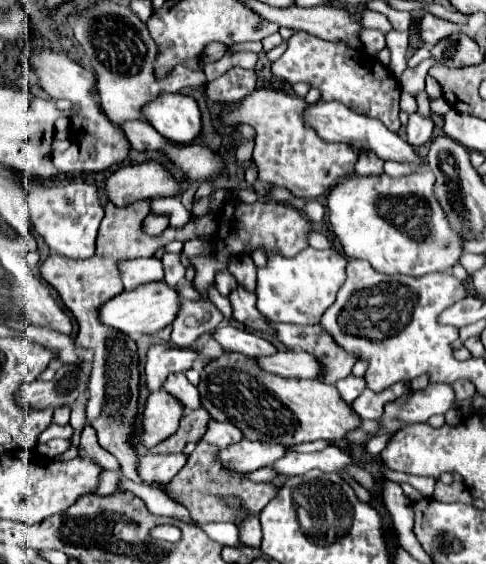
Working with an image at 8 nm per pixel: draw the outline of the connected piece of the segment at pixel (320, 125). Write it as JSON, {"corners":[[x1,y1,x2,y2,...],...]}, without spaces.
{"corners":[[317,102,311,104,305,112,303,112,303,120,307,122,309,128,315,128,315,132,325,140,325,142,343,142,353,146,355,150,373,150,379,158,383,160,407,160,411,166,419,166,419,158,413,152,413,146,403,142,395,132,387,130,383,122,375,120,375,118,367,118,363,114,353,112,351,108,347,108,345,104,339,102]]}

